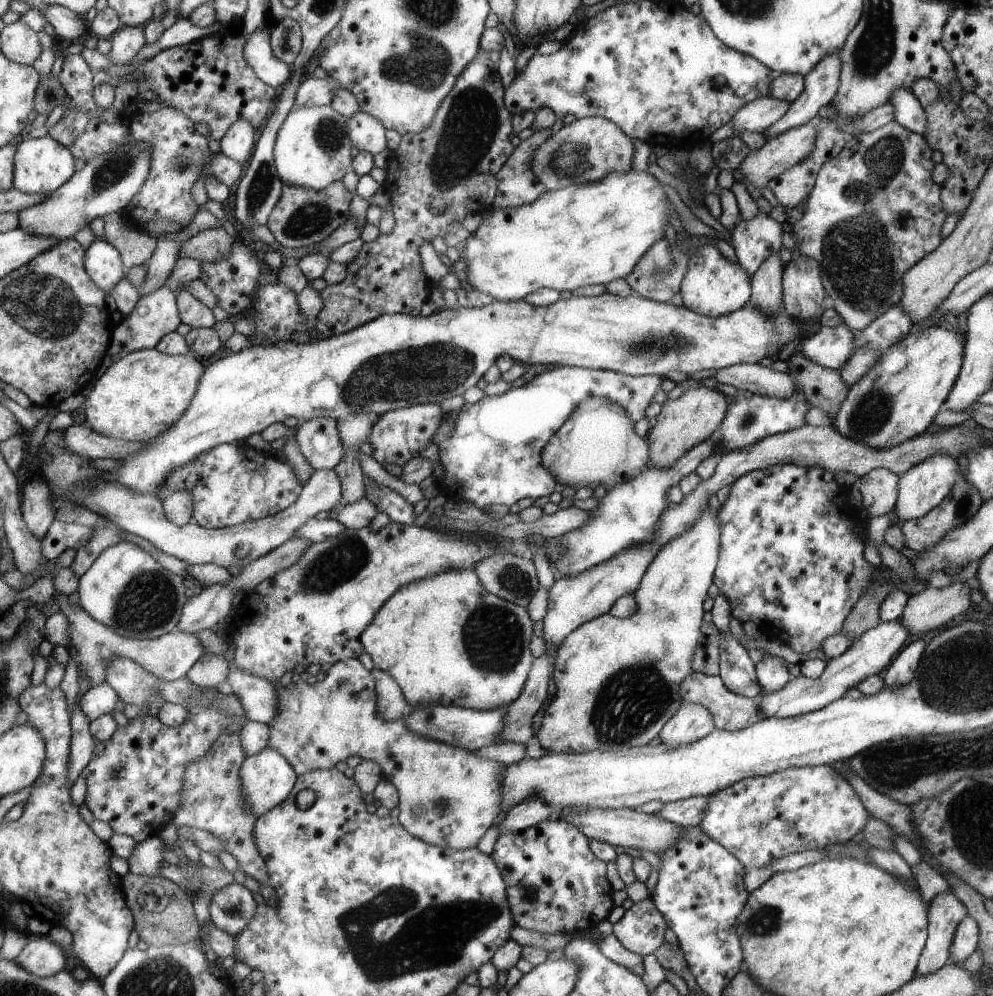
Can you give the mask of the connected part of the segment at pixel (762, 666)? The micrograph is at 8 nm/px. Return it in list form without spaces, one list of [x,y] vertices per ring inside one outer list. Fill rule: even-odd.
[[[765,653],[765,657],[764,660],[755,664],[757,679],[761,686],[760,696],[780,690],[792,679],[792,675],[784,664],[785,661],[776,655],[767,653]]]

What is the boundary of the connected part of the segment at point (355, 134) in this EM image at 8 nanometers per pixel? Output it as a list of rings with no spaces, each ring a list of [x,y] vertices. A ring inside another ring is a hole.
[[[360,110],[347,123],[354,148],[373,155],[387,148],[387,128],[372,115]]]

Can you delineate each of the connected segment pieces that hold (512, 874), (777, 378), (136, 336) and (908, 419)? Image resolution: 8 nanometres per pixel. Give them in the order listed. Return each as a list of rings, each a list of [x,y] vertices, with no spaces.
[[[551,818],[539,822],[522,832],[511,832],[510,834],[498,837],[493,852],[491,853],[491,857],[501,869],[501,874],[504,876],[505,882],[508,886],[509,906],[518,926],[522,926],[522,928],[528,930],[534,930],[534,932],[544,932],[548,934],[562,932],[564,934],[572,934],[577,932],[582,933],[585,930],[592,930],[599,922],[602,922],[604,918],[608,918],[608,914],[610,914],[610,910],[612,910],[612,906],[614,906],[614,904],[612,904],[612,886],[610,886],[610,882],[608,882],[608,878],[606,878],[606,862],[599,859],[597,855],[593,853],[593,850],[589,845],[589,839],[590,838],[588,838],[582,830],[577,826],[574,826],[572,823],[569,823],[564,819],[552,820]]]
[[[768,362],[738,363],[718,369],[718,382],[735,386],[741,393],[750,390],[754,395],[787,399],[797,390],[790,374],[770,369]]]
[[[166,286],[159,288],[149,295],[140,297],[134,307],[134,312],[128,318],[124,318],[116,328],[109,354],[125,357],[135,350],[154,349],[162,337],[176,331],[180,323],[181,315],[180,307],[177,305],[177,295]]]
[[[923,322],[920,331],[910,332],[896,346],[889,349],[869,371],[853,384],[840,405],[832,426],[846,438],[860,441],[875,449],[892,449],[896,445],[918,437],[934,425],[934,417],[949,398],[957,377],[960,376],[965,343],[956,331],[943,329],[940,325],[928,327]]]

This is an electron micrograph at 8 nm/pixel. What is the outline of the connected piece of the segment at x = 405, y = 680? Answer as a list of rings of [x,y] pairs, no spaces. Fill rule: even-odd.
[[[472,569],[446,571],[445,573],[438,573],[432,577],[412,581],[408,585],[401,586],[381,606],[373,621],[366,626],[365,632],[360,637],[361,642],[364,644],[365,652],[370,654],[375,664],[375,670],[380,669],[390,674],[402,689],[407,704],[414,708],[432,705],[452,705],[467,709],[489,711],[499,707],[508,707],[510,703],[516,701],[524,692],[526,678],[529,678],[528,672],[531,672],[530,666],[533,666],[532,654],[530,654],[530,646],[528,646],[530,640],[532,640],[532,619],[528,608],[518,606],[516,603],[508,602],[506,599],[490,594],[484,589]]]

